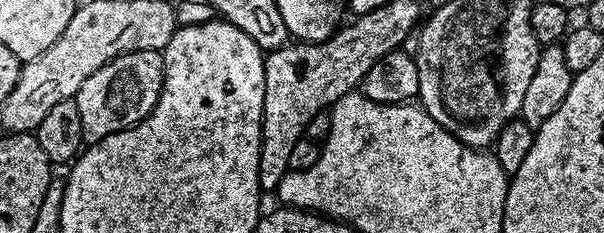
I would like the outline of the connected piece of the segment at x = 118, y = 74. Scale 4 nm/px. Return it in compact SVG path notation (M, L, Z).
M158 51L122 53L102 65L102 69L90 73L75 97L78 117L82 117L84 143L94 144L110 133L118 133L142 121L154 109L163 84L164 56Z

